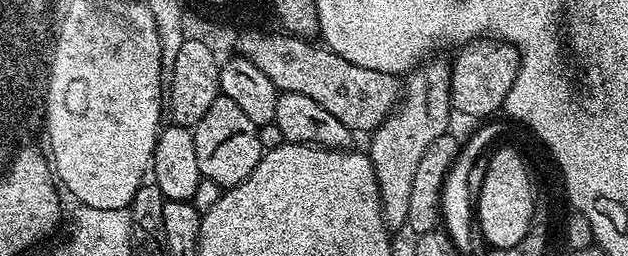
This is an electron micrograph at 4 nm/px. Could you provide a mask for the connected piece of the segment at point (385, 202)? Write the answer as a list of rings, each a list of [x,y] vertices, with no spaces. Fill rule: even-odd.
[[[426,60],[404,78],[403,96],[397,108],[389,114],[388,119],[378,129],[373,130],[368,138],[370,141],[367,152],[375,167],[375,179],[379,183],[379,191],[381,192],[381,214],[386,225],[393,231],[397,231],[397,228],[402,228],[405,225],[407,207],[411,204],[411,183],[415,179],[419,159],[423,159],[423,151],[427,151],[427,147],[431,147],[431,143],[435,143],[435,139],[439,139],[439,135],[450,132],[451,129],[449,116],[454,116],[455,113],[451,89],[451,65],[448,60],[437,60]]]

